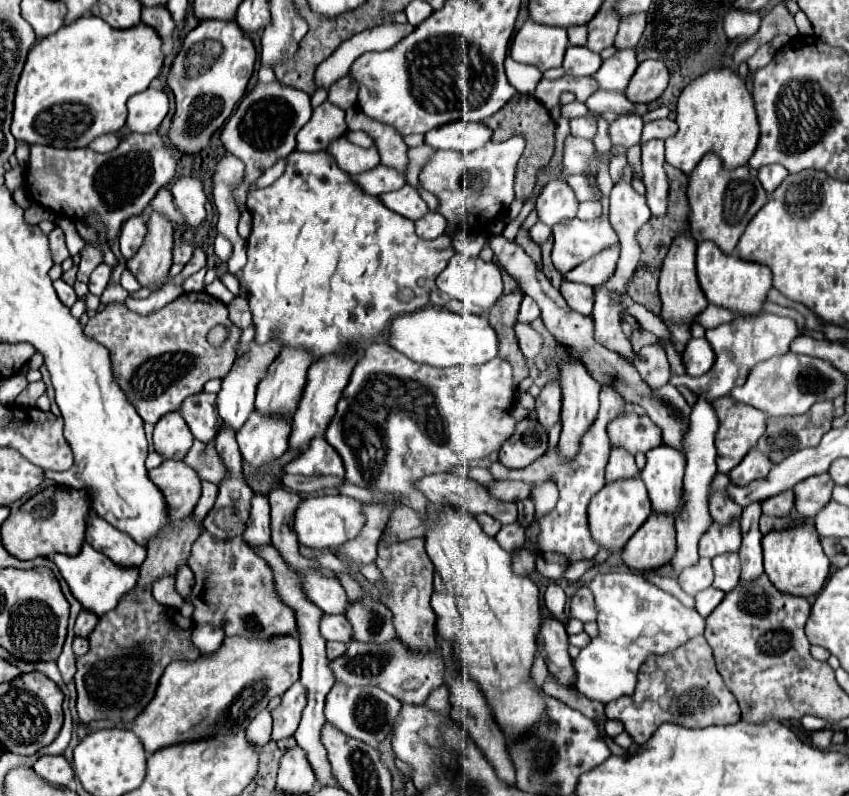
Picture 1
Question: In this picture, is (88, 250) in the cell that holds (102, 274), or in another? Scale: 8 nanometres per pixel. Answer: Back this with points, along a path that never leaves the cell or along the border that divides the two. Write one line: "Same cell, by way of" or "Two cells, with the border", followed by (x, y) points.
Two cells, with the border (88, 292), (88, 282), (91, 273), (99, 265), (102, 265), (104, 263)

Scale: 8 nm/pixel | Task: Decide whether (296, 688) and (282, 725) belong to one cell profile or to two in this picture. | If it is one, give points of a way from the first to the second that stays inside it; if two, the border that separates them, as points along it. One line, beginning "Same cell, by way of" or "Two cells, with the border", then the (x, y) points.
Same cell, by way of (288, 713), (286, 726)

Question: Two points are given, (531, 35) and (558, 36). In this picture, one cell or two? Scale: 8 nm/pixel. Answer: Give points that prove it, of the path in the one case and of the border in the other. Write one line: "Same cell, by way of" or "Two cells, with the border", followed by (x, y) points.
Same cell, by way of (545, 35)

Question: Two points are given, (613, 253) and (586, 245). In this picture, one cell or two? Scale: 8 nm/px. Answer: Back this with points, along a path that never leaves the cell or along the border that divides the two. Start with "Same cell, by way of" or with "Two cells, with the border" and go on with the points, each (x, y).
Two cells, with the border (563, 276), (571, 271), (571, 269), (575, 269), (577, 265), (587, 261), (587, 259), (603, 252), (603, 249), (611, 248), (619, 243)

